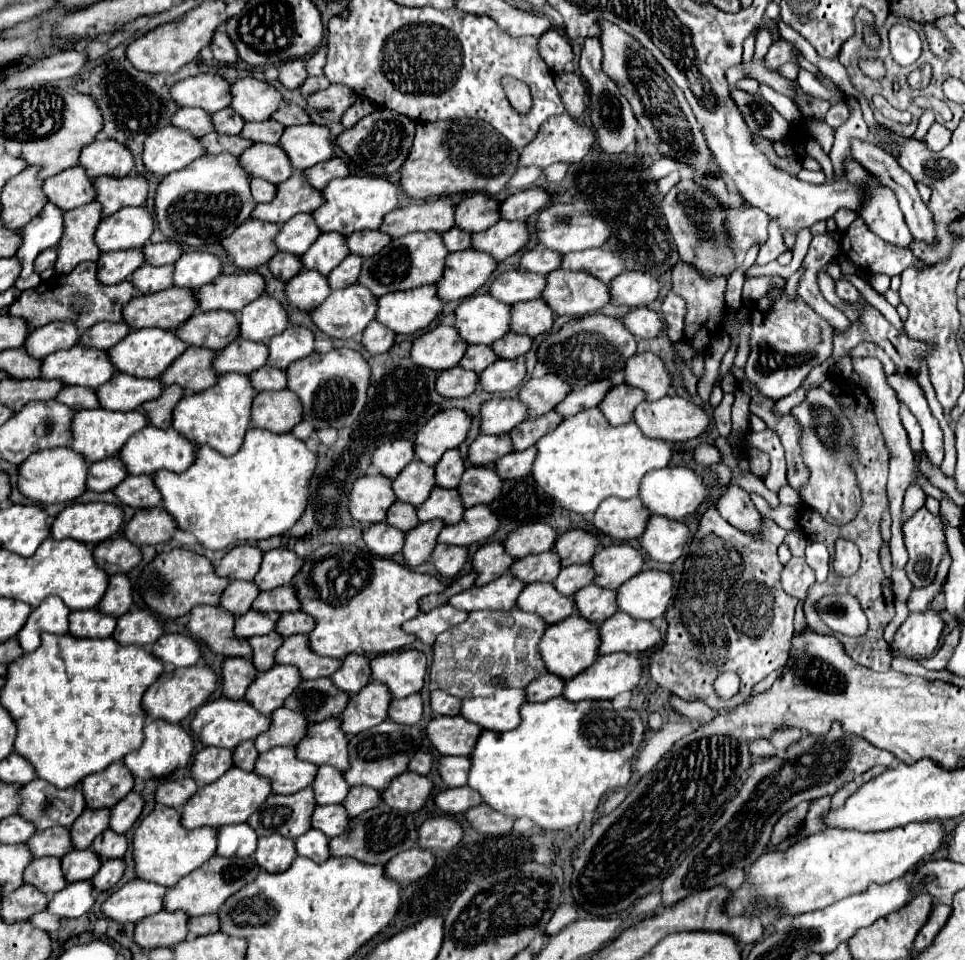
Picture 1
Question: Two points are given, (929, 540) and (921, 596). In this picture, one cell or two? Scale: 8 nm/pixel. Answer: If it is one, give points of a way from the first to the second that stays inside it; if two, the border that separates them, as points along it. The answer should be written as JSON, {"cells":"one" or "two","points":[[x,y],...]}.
{"cells":"two","points":[[914,588],[928,586],[935,579],[942,555],[947,550]]}

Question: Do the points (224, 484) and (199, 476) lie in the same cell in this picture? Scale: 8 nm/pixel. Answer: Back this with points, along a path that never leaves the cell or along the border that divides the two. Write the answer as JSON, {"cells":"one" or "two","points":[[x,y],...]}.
{"cells":"one","points":[[210,478]]}

